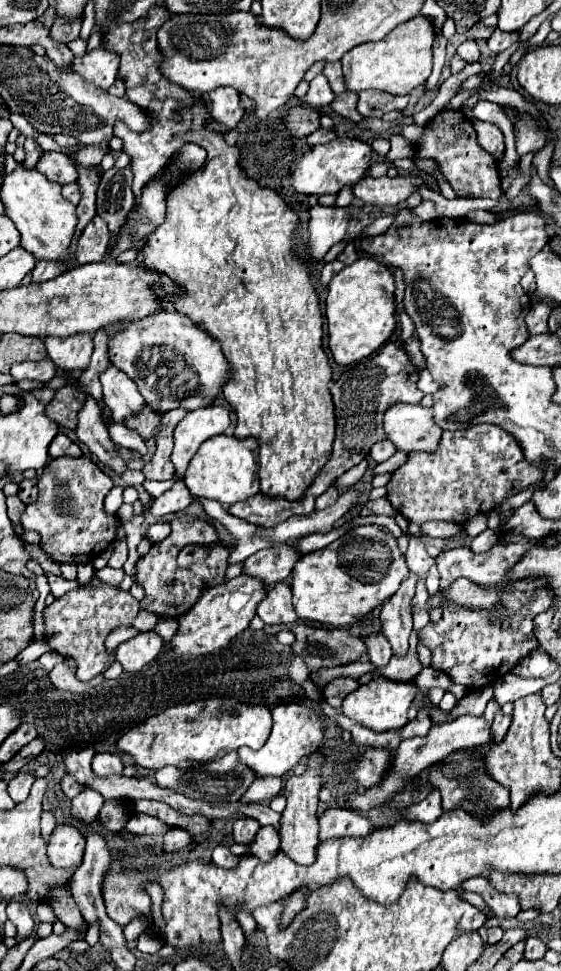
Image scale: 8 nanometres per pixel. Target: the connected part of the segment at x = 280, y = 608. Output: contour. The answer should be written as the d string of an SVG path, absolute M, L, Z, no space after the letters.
M281 581L267 591L267 597L257 605L257 615L265 623L283 623L293 625L297 621L297 613L291 605L291 587Z

